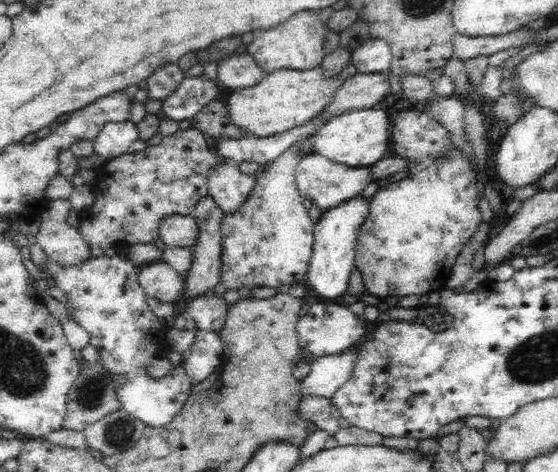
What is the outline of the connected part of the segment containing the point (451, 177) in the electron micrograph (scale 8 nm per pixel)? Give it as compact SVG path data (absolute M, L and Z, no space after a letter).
M414 108L398 111L392 120L392 150L402 158L408 158L412 166L408 168L410 176L379 190L370 200L370 213L359 230L355 266L362 274L367 292L378 298L387 296L416 296L442 290L447 286L450 272L462 248L478 231L483 222L479 210L476 173L460 150L451 144L445 126L436 122L425 112Z

